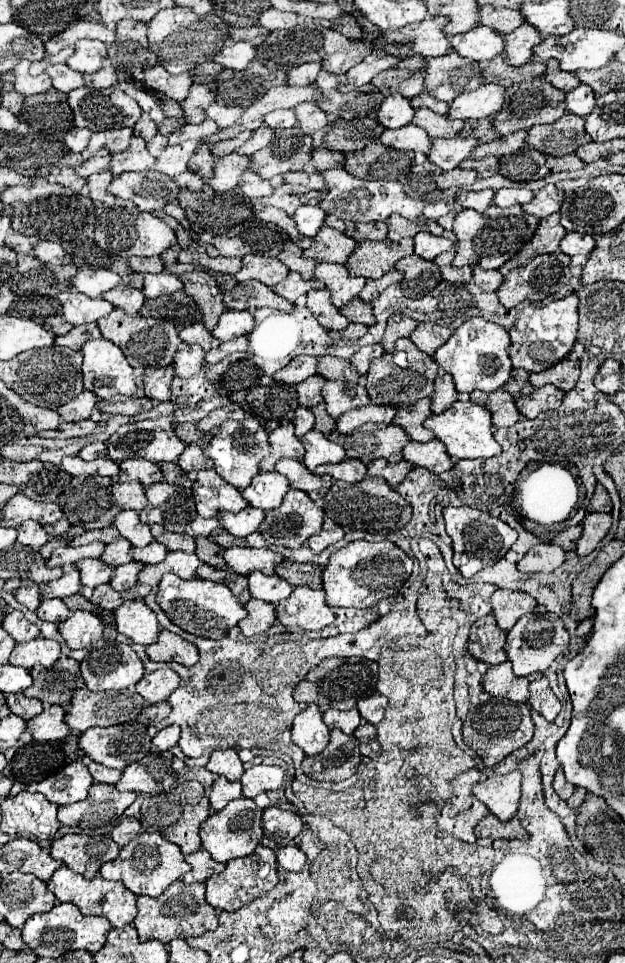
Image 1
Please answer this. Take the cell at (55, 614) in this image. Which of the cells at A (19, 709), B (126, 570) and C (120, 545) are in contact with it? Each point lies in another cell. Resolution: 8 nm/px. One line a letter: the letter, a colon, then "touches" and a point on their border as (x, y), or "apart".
A: apart
B: apart
C: apart

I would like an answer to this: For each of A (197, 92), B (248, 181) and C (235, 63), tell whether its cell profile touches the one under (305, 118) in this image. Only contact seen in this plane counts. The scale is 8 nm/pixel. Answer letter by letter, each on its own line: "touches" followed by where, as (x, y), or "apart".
A: apart
B: apart
C: apart

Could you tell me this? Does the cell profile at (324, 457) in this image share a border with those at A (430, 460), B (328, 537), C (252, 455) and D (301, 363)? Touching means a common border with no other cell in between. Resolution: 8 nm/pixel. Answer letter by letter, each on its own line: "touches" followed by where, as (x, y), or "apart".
A: apart
B: apart
C: apart
D: apart

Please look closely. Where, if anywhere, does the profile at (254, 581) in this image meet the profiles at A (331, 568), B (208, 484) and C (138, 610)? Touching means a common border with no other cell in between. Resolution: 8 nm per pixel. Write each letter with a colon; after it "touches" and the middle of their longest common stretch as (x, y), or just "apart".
A: apart
B: apart
C: apart

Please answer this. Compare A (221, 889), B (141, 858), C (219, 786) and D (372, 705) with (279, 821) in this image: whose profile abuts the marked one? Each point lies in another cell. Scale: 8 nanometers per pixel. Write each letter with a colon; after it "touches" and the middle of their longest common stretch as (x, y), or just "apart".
A: touches (267, 846)
B: apart
C: apart
D: apart

